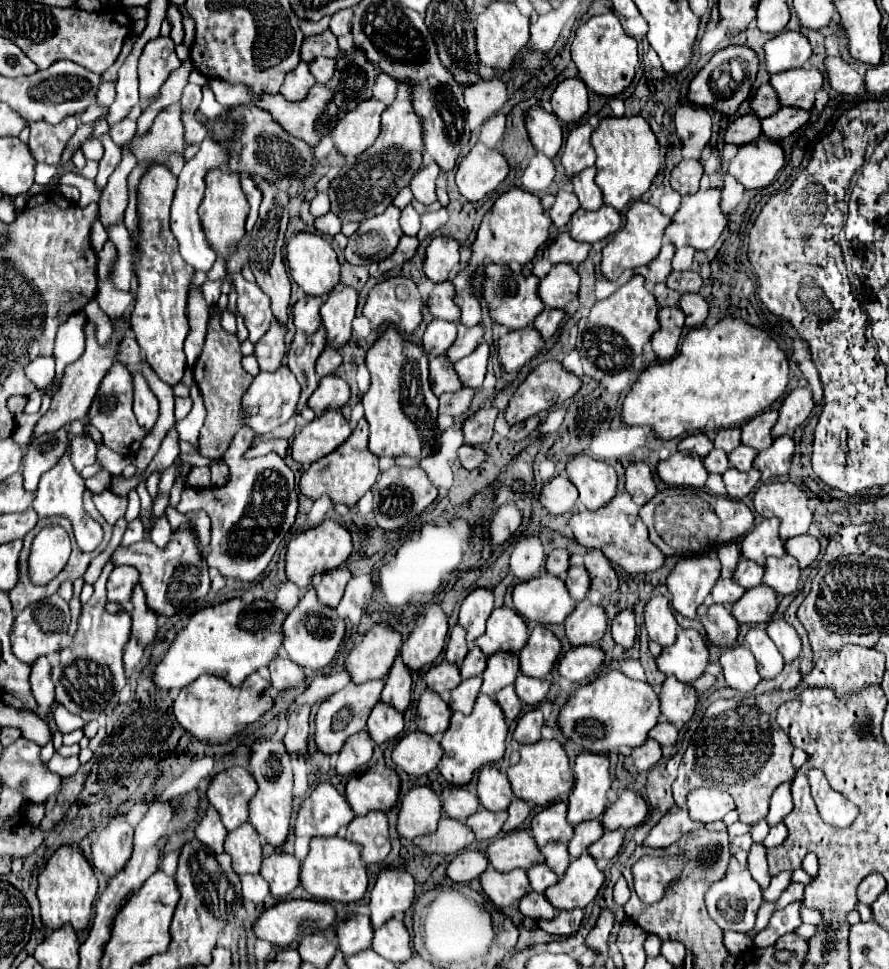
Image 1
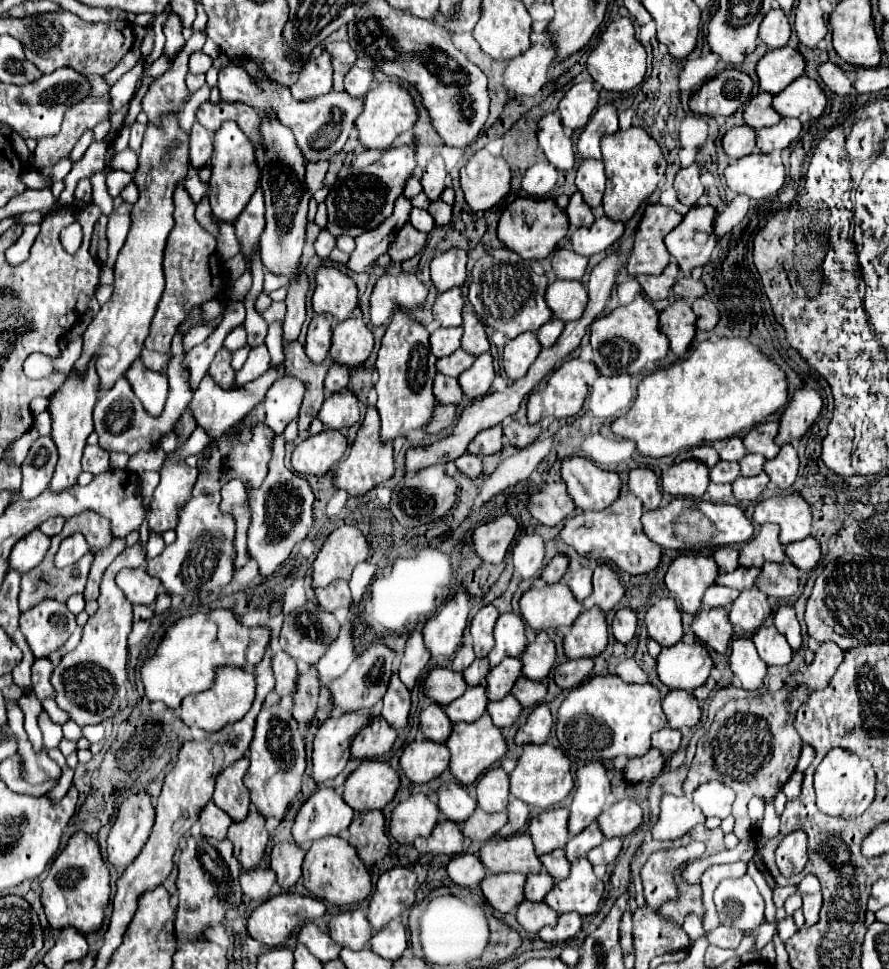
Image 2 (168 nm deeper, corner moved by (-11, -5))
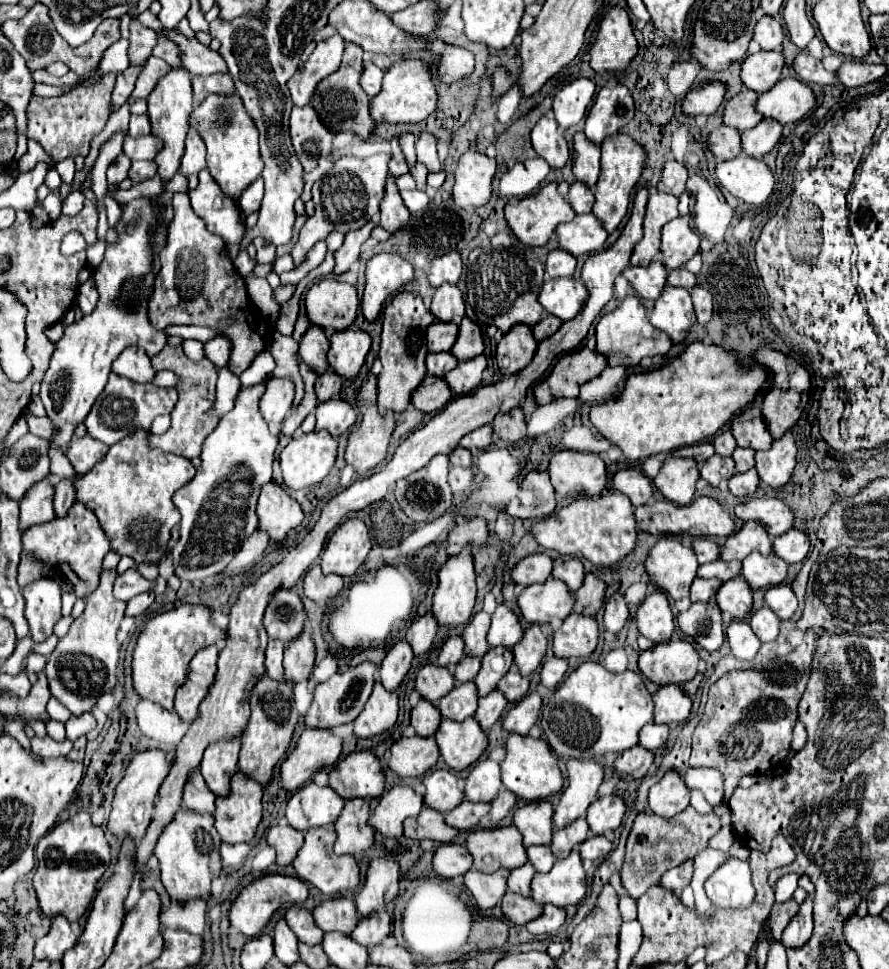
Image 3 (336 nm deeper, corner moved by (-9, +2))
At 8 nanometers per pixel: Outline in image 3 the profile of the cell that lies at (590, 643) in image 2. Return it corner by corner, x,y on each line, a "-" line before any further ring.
572,612
554,634
552,650
558,658
588,658
598,646
598,622
594,616

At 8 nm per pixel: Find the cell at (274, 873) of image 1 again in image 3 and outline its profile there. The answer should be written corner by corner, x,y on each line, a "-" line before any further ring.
276,824
268,832
268,846
276,850
276,864
288,866
294,862
296,852
304,844
304,832
294,830
288,824

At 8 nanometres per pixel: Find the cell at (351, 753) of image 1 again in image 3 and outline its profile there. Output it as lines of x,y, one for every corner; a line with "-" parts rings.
376,682
370,700
366,702
362,714
354,720
356,738
372,738
394,728
398,720
398,694
392,694

